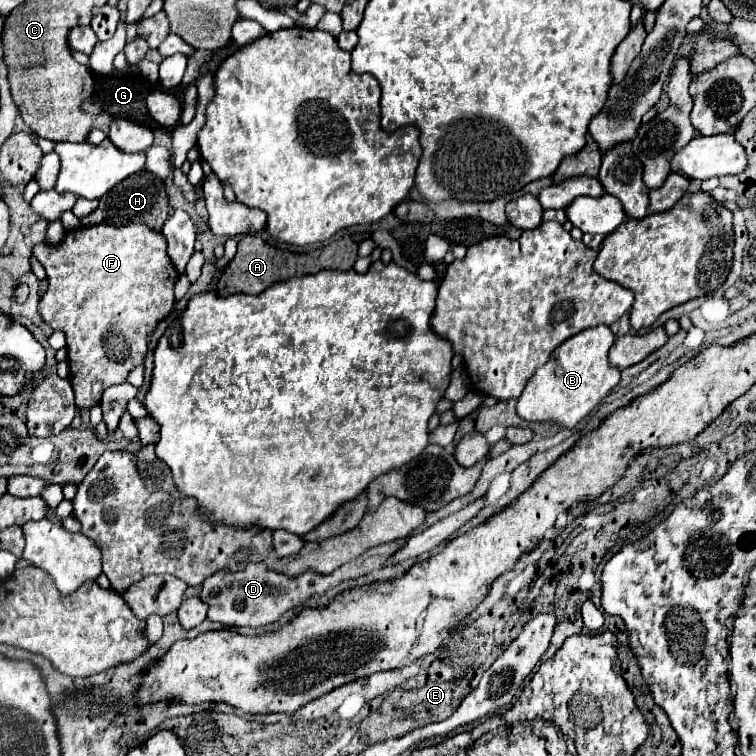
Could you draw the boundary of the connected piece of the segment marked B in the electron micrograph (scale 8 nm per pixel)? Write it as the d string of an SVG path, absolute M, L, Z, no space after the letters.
M596 325L558 345L558 349L550 355L550 361L536 369L524 393L520 395L518 415L530 423L544 421L574 429L620 383L620 369L608 363L608 351L614 339L616 337L612 335L610 327Z

